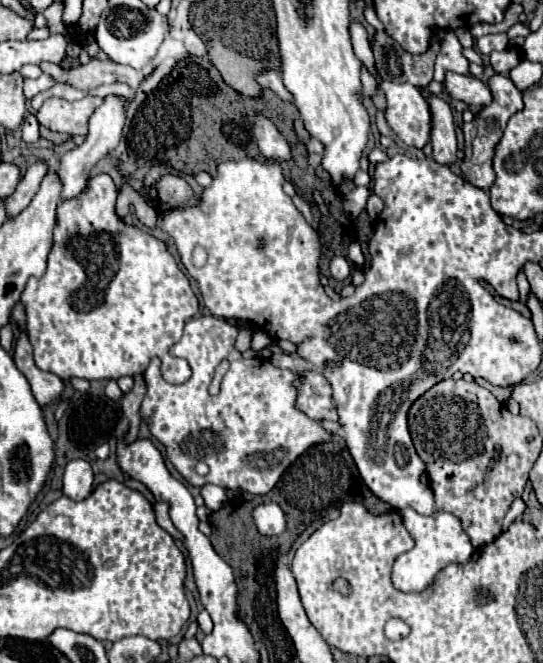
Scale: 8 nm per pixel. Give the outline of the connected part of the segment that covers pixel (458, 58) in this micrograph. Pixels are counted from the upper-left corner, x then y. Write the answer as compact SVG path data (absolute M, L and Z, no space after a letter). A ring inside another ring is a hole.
M444 38L442 50L436 58L436 70L434 70L434 80L436 82L444 82L446 72L458 72L458 74L466 74L468 72L470 62L462 56L462 46L458 42L458 38Z

